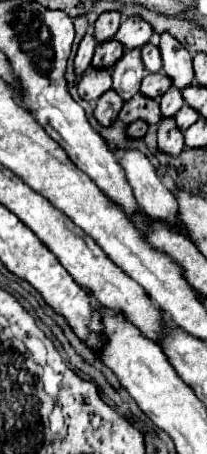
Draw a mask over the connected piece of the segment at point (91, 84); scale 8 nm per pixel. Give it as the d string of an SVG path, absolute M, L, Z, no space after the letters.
M90 67L90 71L86 71L86 75L80 77L78 83L78 95L86 101L94 101L98 99L104 91L108 91L112 87L112 79L110 79L110 69L106 71L98 71L94 67Z

